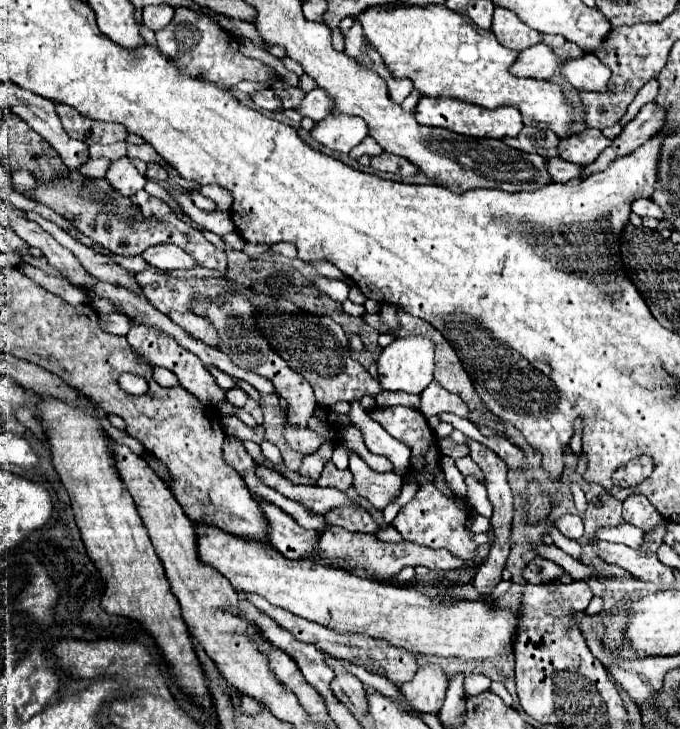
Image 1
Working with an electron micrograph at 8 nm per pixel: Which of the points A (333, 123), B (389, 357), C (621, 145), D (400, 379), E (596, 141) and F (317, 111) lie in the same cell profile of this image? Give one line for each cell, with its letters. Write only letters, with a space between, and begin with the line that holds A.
A
B D
C
E
F

